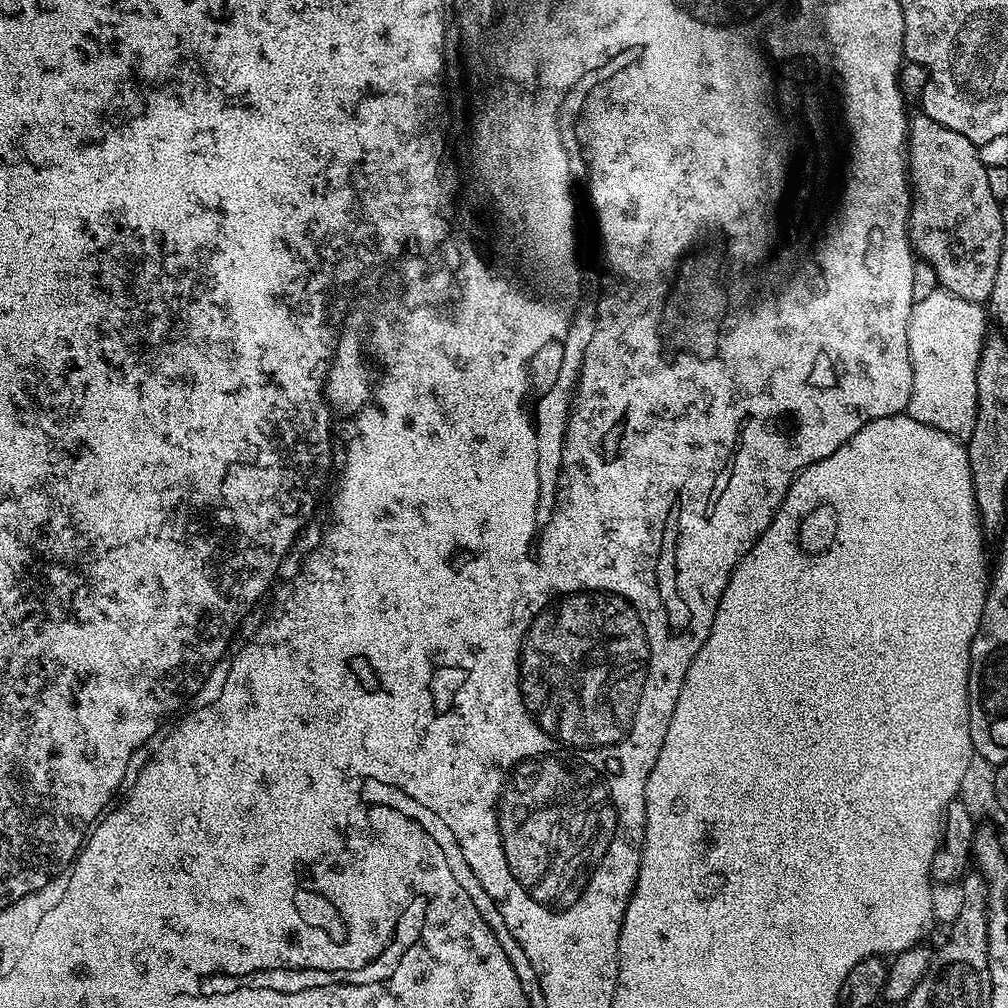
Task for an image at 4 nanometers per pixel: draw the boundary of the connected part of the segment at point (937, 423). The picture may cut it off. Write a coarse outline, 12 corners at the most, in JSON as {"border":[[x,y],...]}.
{"border":[[941,287],[913,304],[907,415],[967,438],[986,312]]}

